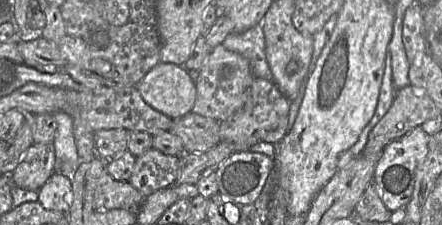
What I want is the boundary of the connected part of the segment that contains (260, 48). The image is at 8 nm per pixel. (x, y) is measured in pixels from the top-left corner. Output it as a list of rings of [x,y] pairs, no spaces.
[[[262,21],[243,33],[230,32],[226,36],[223,46],[246,58],[254,77],[274,81],[265,53]]]

